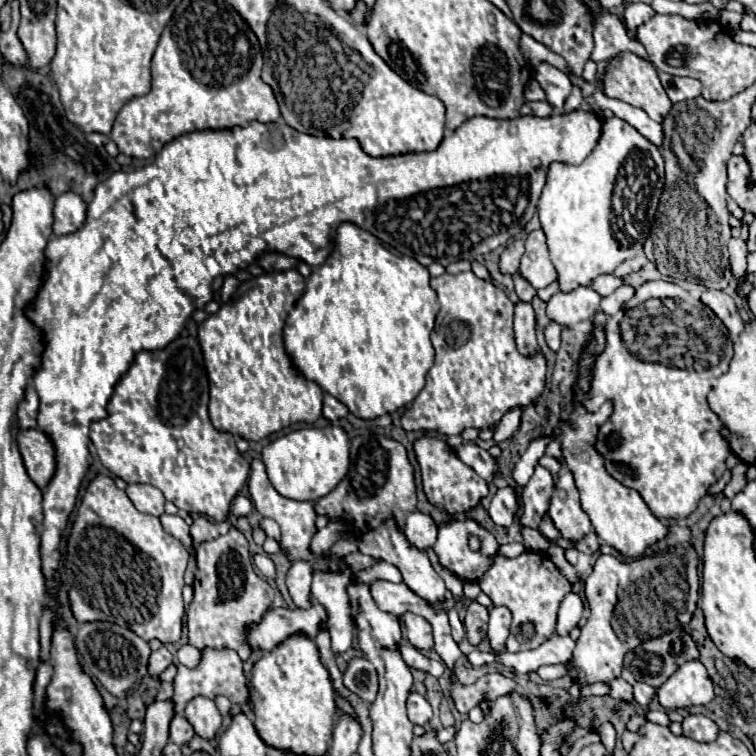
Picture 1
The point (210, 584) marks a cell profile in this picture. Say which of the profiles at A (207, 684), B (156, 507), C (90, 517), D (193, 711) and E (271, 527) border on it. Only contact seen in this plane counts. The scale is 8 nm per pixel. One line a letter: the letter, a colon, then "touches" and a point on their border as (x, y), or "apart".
A: touches (225, 648)
B: apart
C: touches (185, 613)
D: apart
E: apart

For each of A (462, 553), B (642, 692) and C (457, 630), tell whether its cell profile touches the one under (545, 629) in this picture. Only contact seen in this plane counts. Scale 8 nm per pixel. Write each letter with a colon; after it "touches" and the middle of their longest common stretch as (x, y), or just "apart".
A: touches (487, 566)
B: apart
C: apart

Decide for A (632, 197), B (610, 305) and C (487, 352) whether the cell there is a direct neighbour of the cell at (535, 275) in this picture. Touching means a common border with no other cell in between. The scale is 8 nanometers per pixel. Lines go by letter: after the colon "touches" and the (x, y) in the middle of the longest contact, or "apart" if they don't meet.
A: touches (549, 253)
B: apart
C: apart

